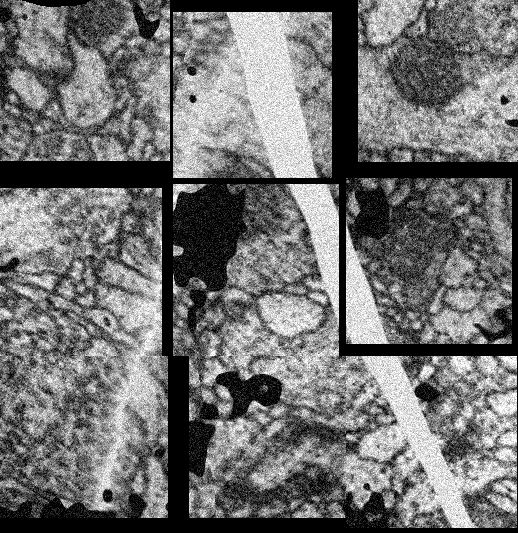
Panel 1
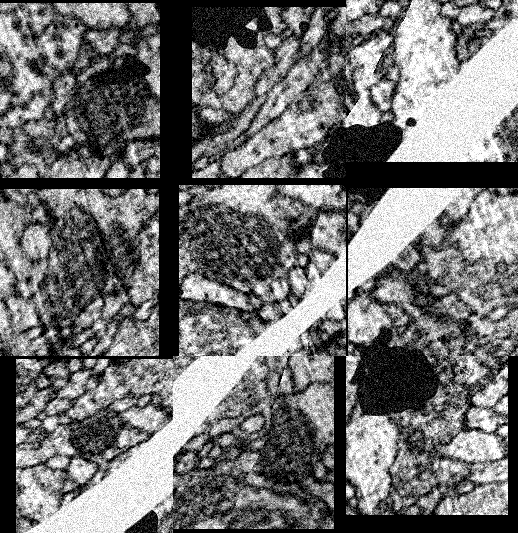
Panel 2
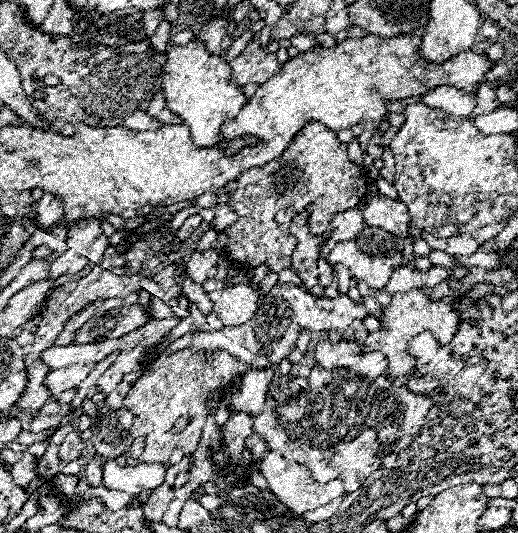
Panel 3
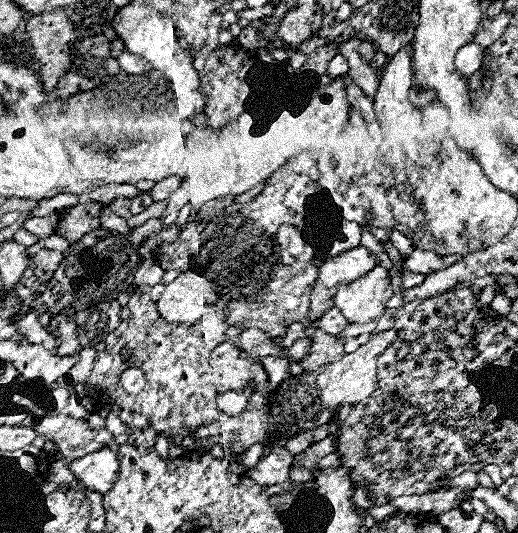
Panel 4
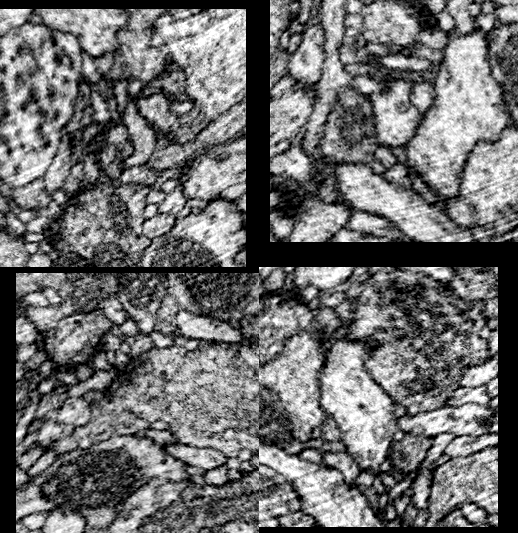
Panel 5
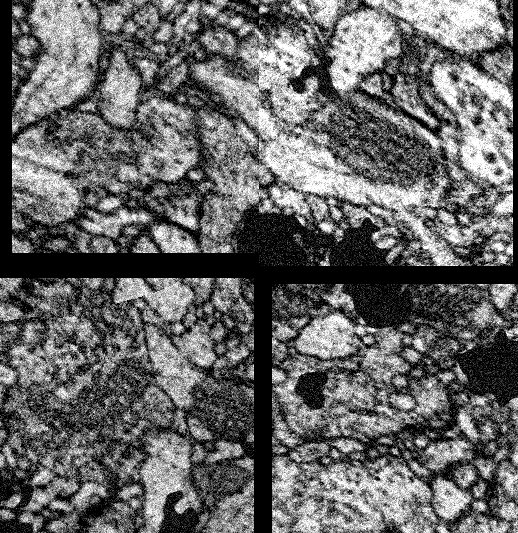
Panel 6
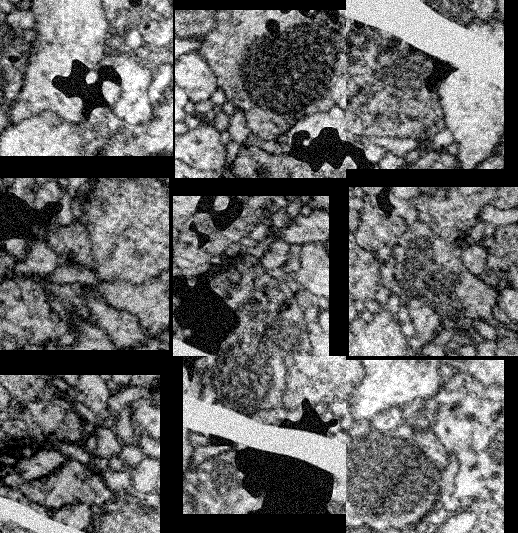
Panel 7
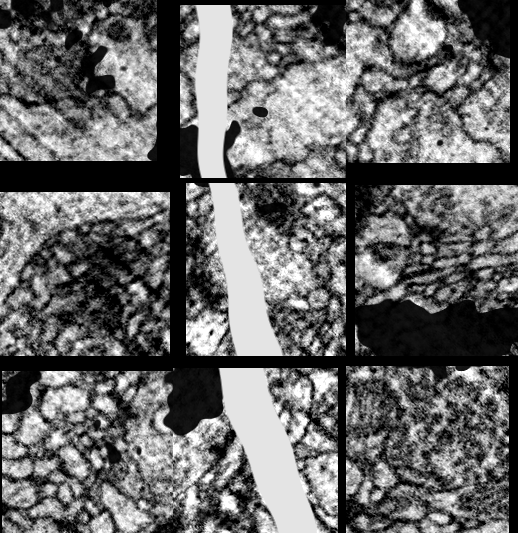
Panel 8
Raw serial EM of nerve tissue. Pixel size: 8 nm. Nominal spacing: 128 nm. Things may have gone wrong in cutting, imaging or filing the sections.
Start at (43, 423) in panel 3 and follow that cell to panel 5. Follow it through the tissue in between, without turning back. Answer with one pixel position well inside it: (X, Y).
(48, 432)

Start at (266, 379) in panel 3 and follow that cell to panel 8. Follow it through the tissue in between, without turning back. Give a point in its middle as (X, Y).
(297, 429)

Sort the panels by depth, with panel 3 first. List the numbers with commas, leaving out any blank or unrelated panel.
3, 8, 1, 4, 6, 7, 2, 5

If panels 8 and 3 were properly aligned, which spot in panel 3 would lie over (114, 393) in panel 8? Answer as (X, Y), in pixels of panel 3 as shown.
(113, 356)

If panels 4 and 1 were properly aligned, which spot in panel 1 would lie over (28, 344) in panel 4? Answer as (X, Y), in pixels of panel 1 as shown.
(489, 303)

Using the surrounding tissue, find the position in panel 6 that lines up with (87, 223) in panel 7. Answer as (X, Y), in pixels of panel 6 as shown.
(250, 48)

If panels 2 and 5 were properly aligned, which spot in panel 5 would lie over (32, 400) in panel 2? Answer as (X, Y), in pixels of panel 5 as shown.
(29, 422)

